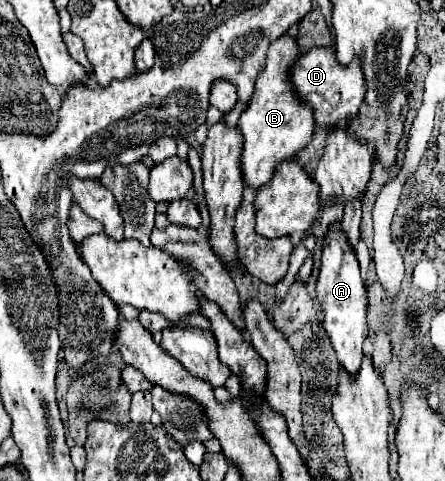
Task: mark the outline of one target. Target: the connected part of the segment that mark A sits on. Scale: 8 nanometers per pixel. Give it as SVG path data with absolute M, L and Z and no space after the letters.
M334 223L324 239L324 251L322 251L322 267L316 283L316 295L324 311L324 329L332 341L332 347L336 351L336 359L340 367L350 375L356 377L362 363L362 343L368 337L368 325L366 325L366 291L360 277L358 259L344 243L344 235L340 235L340 223Z

